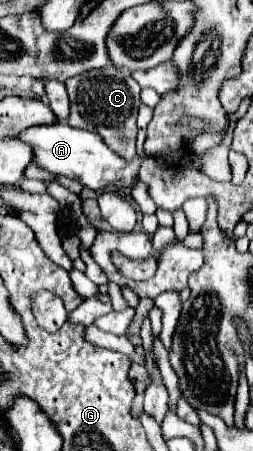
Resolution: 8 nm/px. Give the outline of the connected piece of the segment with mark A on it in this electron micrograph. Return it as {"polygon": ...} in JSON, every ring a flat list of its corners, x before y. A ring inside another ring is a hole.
{"polygon":[[63,122,31,126,29,130,23,130,17,138,33,148,33,158,37,166,41,166,43,170,55,176,73,178,91,190,101,190,109,184,129,188,139,176,139,166,141,166,139,156,133,158,133,162,125,162,123,158,119,158,119,154,111,154,111,150,105,146,105,142,101,142,101,138,97,138,97,134,87,130,77,130]]}

